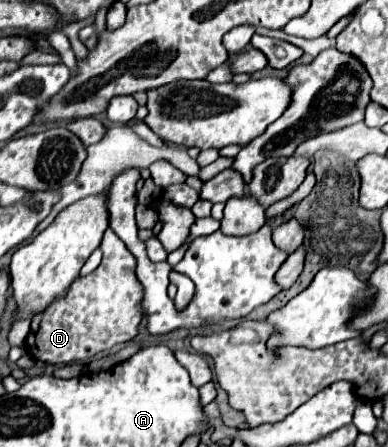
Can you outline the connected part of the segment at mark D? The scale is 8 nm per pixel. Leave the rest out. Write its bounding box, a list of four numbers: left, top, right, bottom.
[27,229,141,365]

